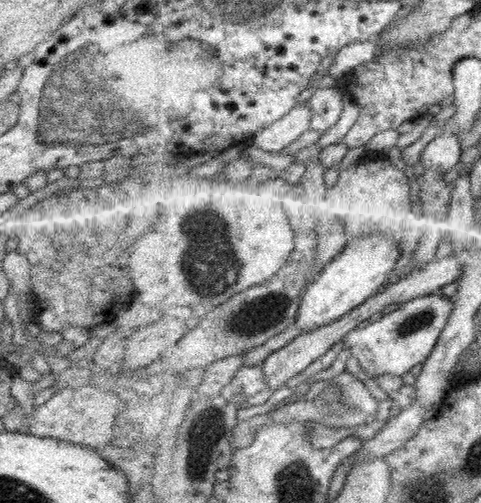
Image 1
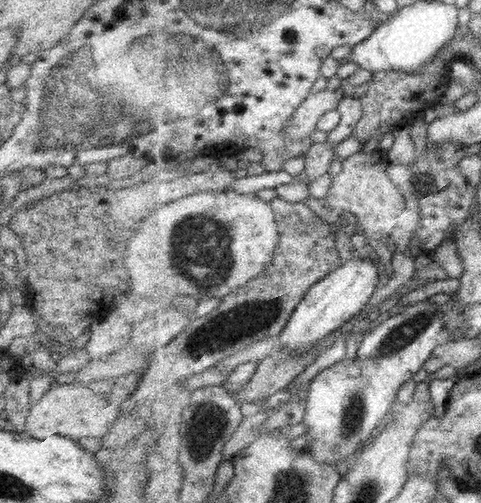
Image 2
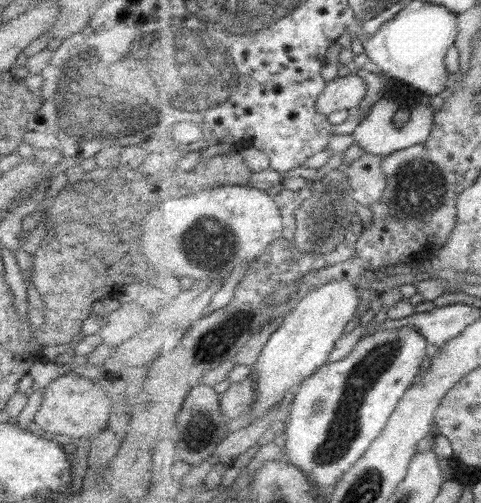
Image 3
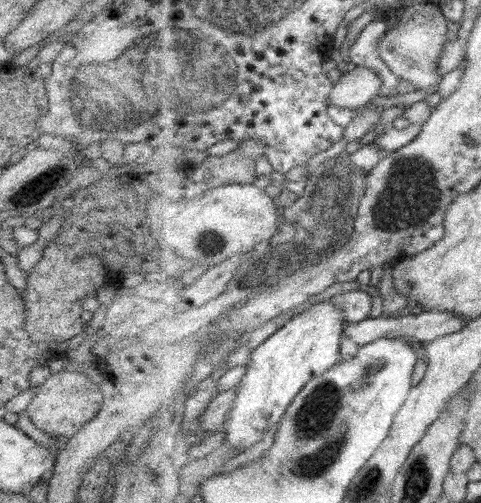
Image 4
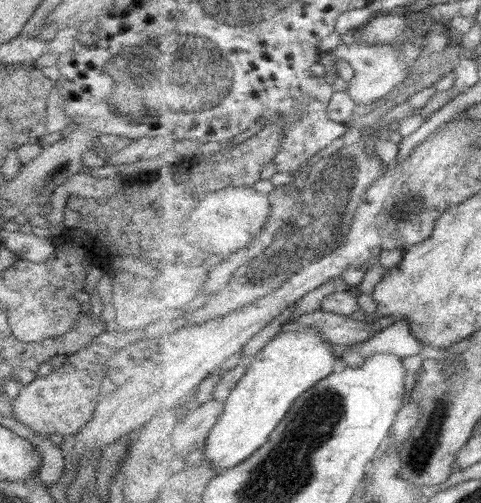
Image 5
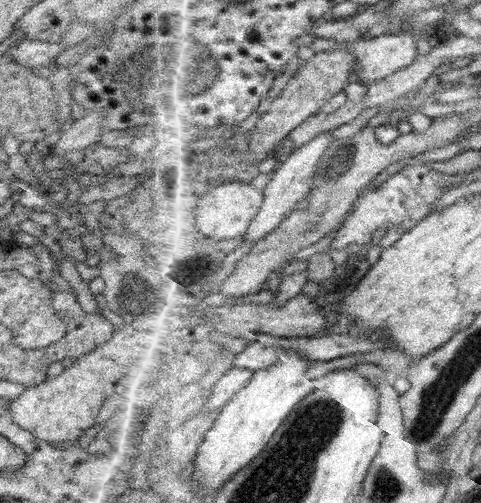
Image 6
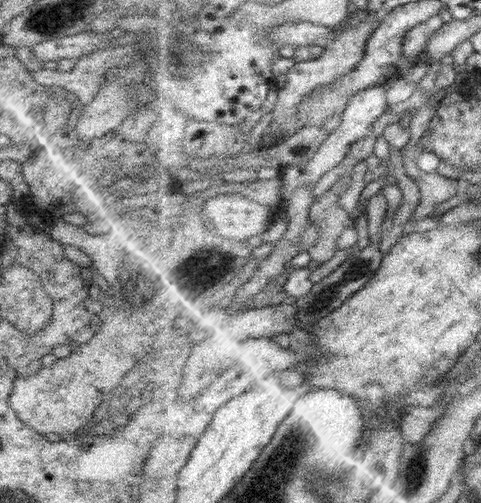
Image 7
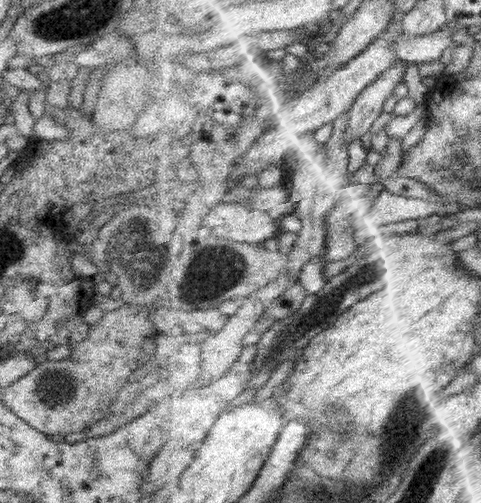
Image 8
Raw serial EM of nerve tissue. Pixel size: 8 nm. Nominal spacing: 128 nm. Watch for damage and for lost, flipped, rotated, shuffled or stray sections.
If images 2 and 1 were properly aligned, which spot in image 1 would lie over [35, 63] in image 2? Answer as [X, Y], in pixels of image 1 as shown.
[38, 60]

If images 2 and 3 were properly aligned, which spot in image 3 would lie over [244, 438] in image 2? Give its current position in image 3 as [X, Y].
[238, 441]

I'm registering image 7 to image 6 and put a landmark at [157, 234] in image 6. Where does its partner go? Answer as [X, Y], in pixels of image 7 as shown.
[161, 230]

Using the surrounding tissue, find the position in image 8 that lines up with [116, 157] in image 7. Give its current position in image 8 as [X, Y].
[116, 166]

